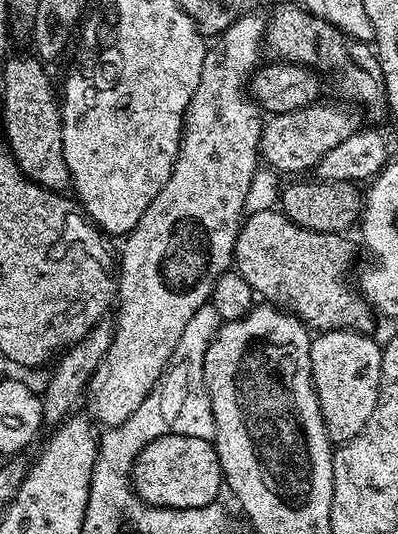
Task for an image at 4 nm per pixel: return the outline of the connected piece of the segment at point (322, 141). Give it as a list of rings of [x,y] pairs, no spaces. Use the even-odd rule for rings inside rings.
[[[314,103],[308,107],[291,110],[289,113],[270,116],[263,126],[259,139],[260,158],[272,170],[282,174],[299,173],[316,168],[321,157],[343,144],[349,136],[359,129],[356,115],[339,105]]]

